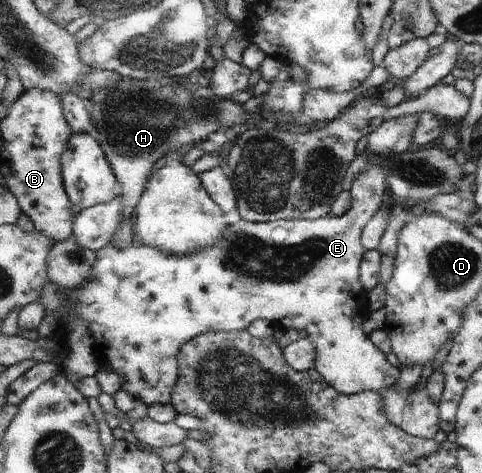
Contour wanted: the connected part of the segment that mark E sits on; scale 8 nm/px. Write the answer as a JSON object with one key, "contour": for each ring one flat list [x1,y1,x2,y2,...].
{"contour":[[377,164,370,165,368,171,362,171,360,175,356,177,353,182,353,187,350,189,350,193,354,195,352,201,352,208,346,215,332,217,327,216,316,220,275,220,272,222,248,222,240,219,237,223,230,225,226,236,222,241,218,241,214,247,206,247,206,249,198,249,194,253,188,253,184,257,180,255,174,255,174,253,166,253,164,249,156,249,156,247,149,247,141,245,138,247,128,247,128,249,118,249,114,243,108,243,106,247,103,247,98,251,98,261,94,263,94,269,92,277,90,277,90,283,86,285,84,289,78,289,78,291,64,291,64,289,58,289,58,285,54,285,50,282,50,285,46,287,45,293,42,293,41,301,46,307,46,313,48,315,54,315,54,317,60,317,63,322,68,315,68,305,74,307,78,317,83,318,89,323,88,328,92,334,94,348,96,351,96,358,99,368,108,368,115,372,121,383,121,389,130,393,130,395,136,397,138,400,147,406,160,404,171,404,173,400,174,387,178,385,178,374,180,370,180,363,178,363,178,357,181,355,182,348,188,344,188,341,196,339,206,333,232,333,238,331,248,330,250,325,253,325,254,321,264,319,270,321,276,329,286,331,289,329,295,329,300,332,304,330,306,332,309,341,312,341,314,349,316,349,316,361,314,361,314,369,318,371,325,378,325,381,332,385,339,393,344,394,359,394,367,390,371,391,386,391,397,384,398,379,401,377,401,367,394,367,388,363,386,354,384,354,372,341,369,335,364,333,362,329,362,323,370,317,372,311,370,311,370,301,368,301,368,291,360,285,360,263,364,259,364,253,367,250,362,245,362,233,364,233,364,227,370,223,370,219,387,204,387,195,389,193,389,186,386,180,386,173,384,169]]}

